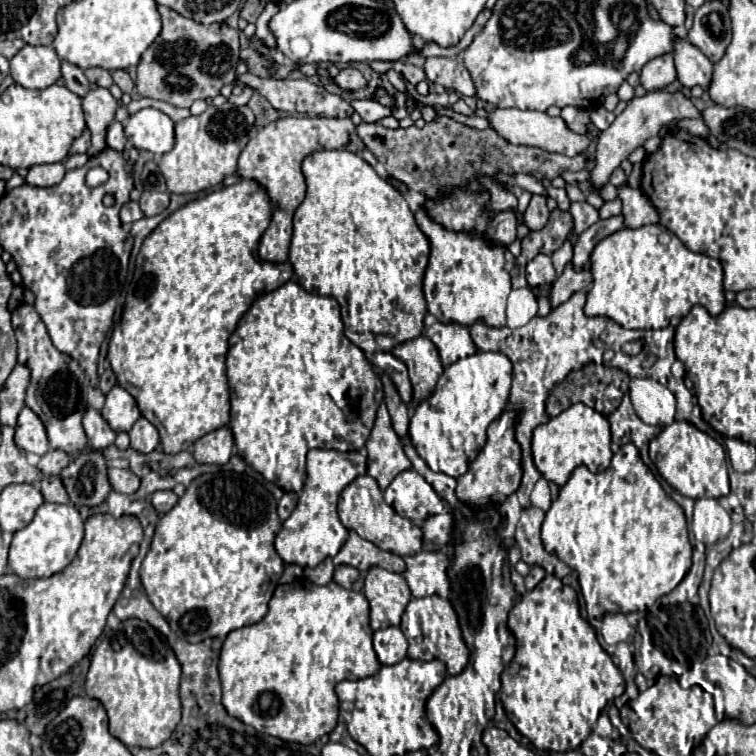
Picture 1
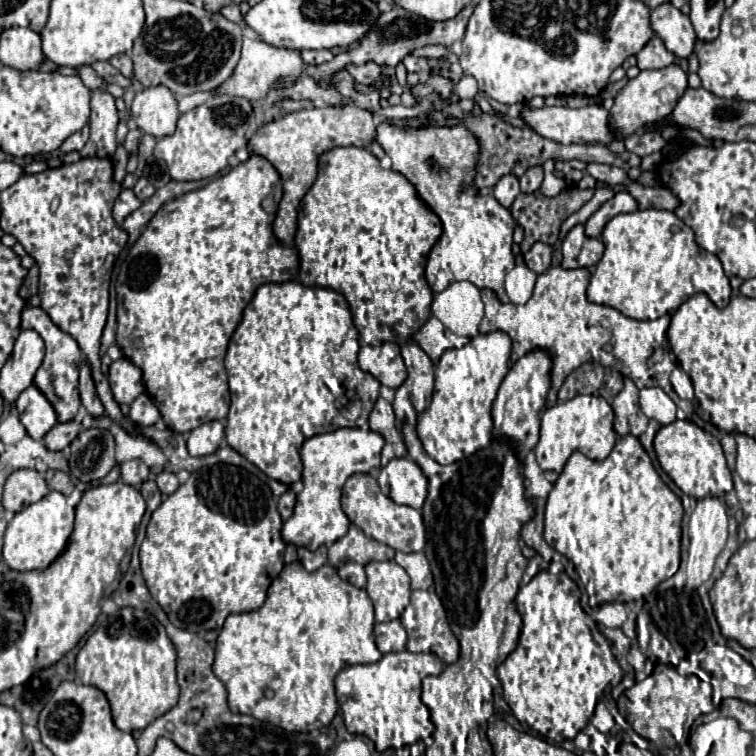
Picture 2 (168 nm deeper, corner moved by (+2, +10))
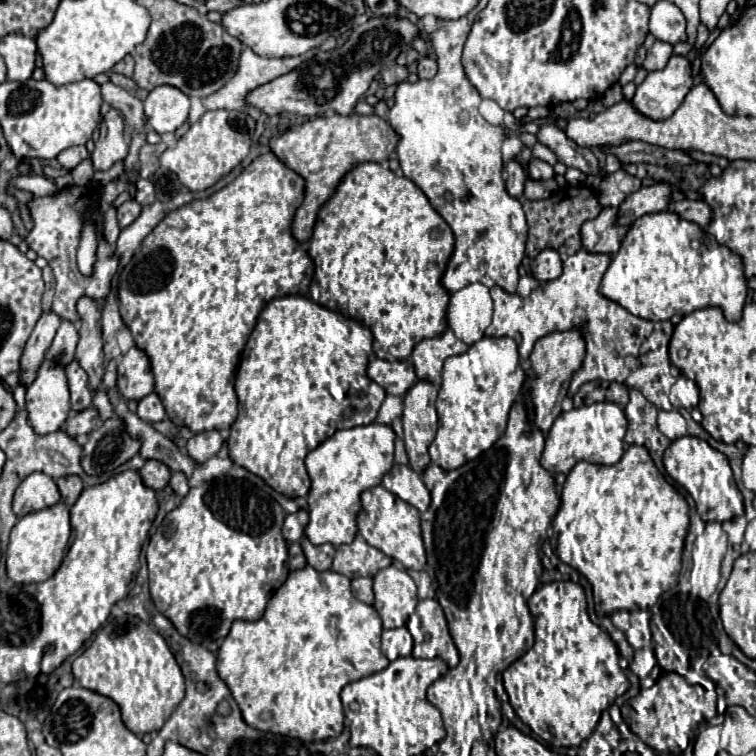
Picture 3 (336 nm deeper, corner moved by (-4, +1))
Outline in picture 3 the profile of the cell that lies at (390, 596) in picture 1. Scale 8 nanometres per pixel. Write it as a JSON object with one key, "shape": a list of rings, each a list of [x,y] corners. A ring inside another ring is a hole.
{"shape":[[[390,565],[378,571],[374,575],[374,593],[374,609],[380,613],[384,629],[404,627],[418,603],[416,583],[406,569]]]}

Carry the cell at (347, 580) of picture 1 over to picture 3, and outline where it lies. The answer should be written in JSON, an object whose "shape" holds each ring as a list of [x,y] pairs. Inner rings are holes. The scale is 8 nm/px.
{"shape":[[[360,577],[360,579],[352,579],[352,591],[354,595],[366,603],[372,605],[374,603],[374,593],[372,593],[372,579],[370,577]]]}

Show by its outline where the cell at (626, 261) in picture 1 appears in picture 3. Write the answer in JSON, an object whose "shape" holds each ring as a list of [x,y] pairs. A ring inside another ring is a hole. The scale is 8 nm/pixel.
{"shape":[[[662,211],[648,213],[632,223],[632,229],[622,239],[620,251],[612,257],[612,263],[604,273],[600,293],[628,309],[632,315],[650,321],[666,321],[672,315],[688,315],[704,307],[720,307],[728,321],[740,321],[748,297],[748,281],[742,259],[736,253],[726,249],[726,245],[718,245],[718,241],[700,225],[682,219],[674,211]]]}

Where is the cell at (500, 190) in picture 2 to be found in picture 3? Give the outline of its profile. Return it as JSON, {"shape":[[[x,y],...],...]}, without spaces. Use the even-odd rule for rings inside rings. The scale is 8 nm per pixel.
{"shape":[[[508,159],[506,165],[506,189],[512,197],[522,197],[524,191],[524,169],[516,159]]]}

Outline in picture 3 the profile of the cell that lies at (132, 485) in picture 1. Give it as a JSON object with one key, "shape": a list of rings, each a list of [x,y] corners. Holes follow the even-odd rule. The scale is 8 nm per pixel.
{"shape":[[[148,459],[146,465],[140,469],[140,475],[144,479],[144,483],[152,489],[162,489],[168,485],[170,477],[172,477],[172,471],[162,463],[162,461],[154,461],[154,459]]]}

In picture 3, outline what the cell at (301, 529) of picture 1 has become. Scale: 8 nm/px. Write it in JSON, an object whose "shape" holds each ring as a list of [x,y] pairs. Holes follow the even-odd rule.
{"shape":[[[384,423],[358,425],[352,429],[340,429],[324,443],[320,443],[306,457],[306,469],[312,479],[308,493],[310,523],[306,537],[314,545],[350,543],[358,531],[356,515],[360,511],[360,495],[382,483],[382,477],[394,465],[394,429]]]}

